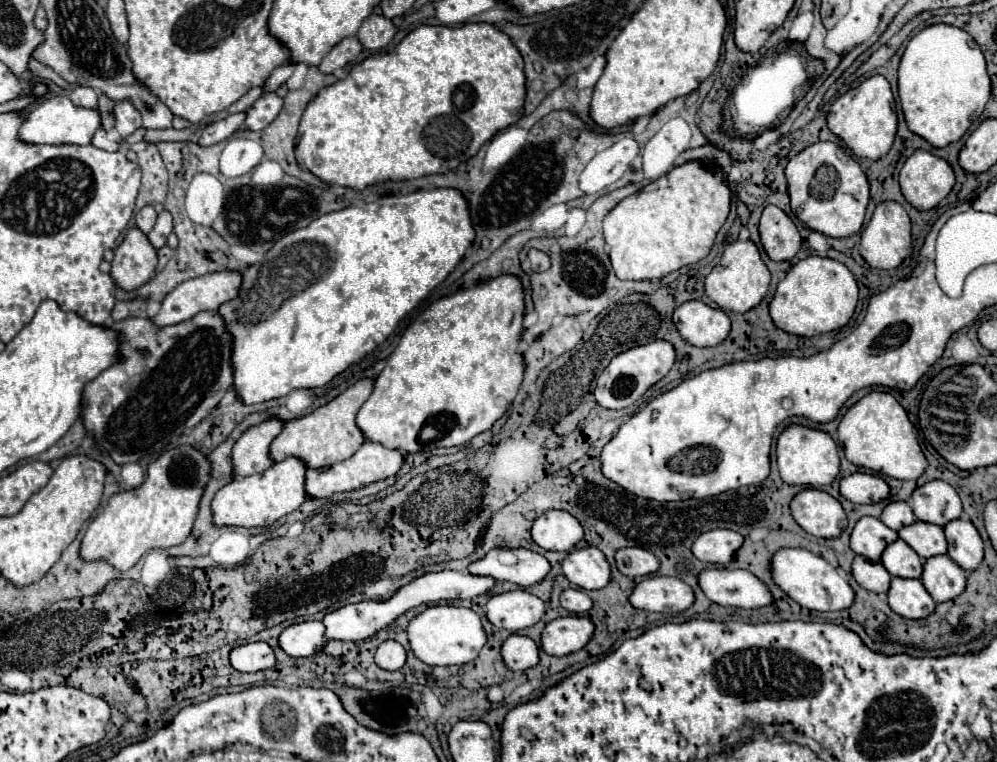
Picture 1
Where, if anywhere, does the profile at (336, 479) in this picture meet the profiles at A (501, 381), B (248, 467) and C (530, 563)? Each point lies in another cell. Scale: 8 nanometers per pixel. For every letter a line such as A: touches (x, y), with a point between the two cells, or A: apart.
A: touches (385, 447)
B: apart
C: apart

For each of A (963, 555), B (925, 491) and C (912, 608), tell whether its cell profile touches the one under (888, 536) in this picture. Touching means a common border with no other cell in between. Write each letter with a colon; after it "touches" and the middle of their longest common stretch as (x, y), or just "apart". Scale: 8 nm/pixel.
A: apart
B: apart
C: apart

